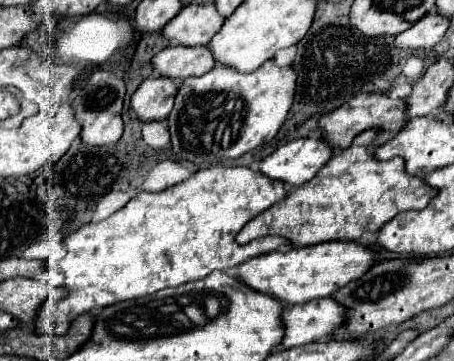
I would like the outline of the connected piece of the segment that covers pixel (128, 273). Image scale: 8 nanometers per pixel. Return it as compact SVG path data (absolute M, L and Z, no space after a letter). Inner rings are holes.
M239 166L201 168L189 180L175 184L167 190L139 192L113 216L97 224L83 224L63 240L67 254L55 264L55 268L63 274L61 286L65 288L67 296L55 304L45 302L43 306L39 306L39 316L35 318L35 332L51 332L55 336L63 336L69 330L73 318L83 312L93 312L115 302L147 296L157 290L181 286L191 280L201 280L213 270L229 270L253 256L273 252L279 246L287 246L289 242L285 238L259 238L245 246L239 246L235 242L235 234L251 220L251 214L261 214L271 204L285 198L285 194L285 186L277 184L277 180ZM163 254L169 256L171 266L165 266Z

